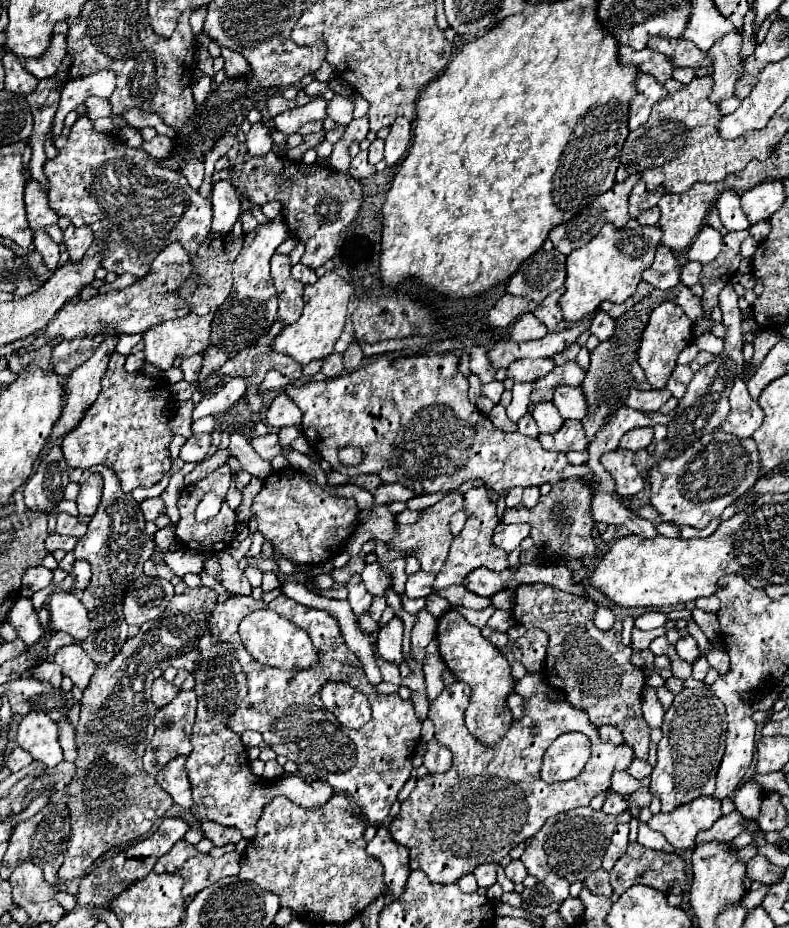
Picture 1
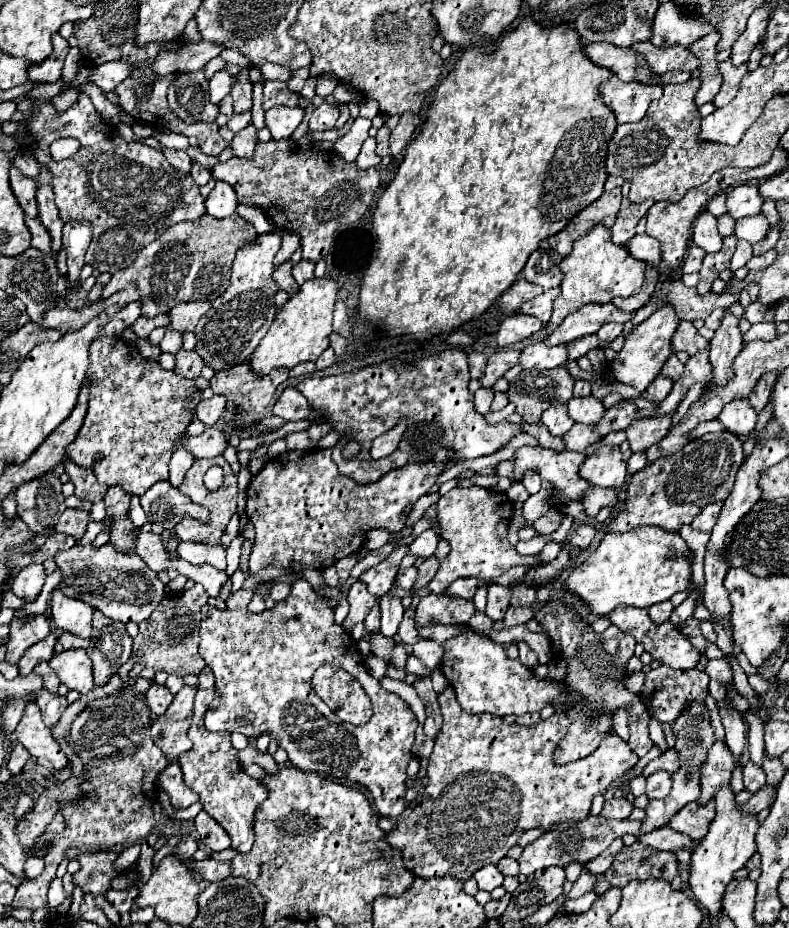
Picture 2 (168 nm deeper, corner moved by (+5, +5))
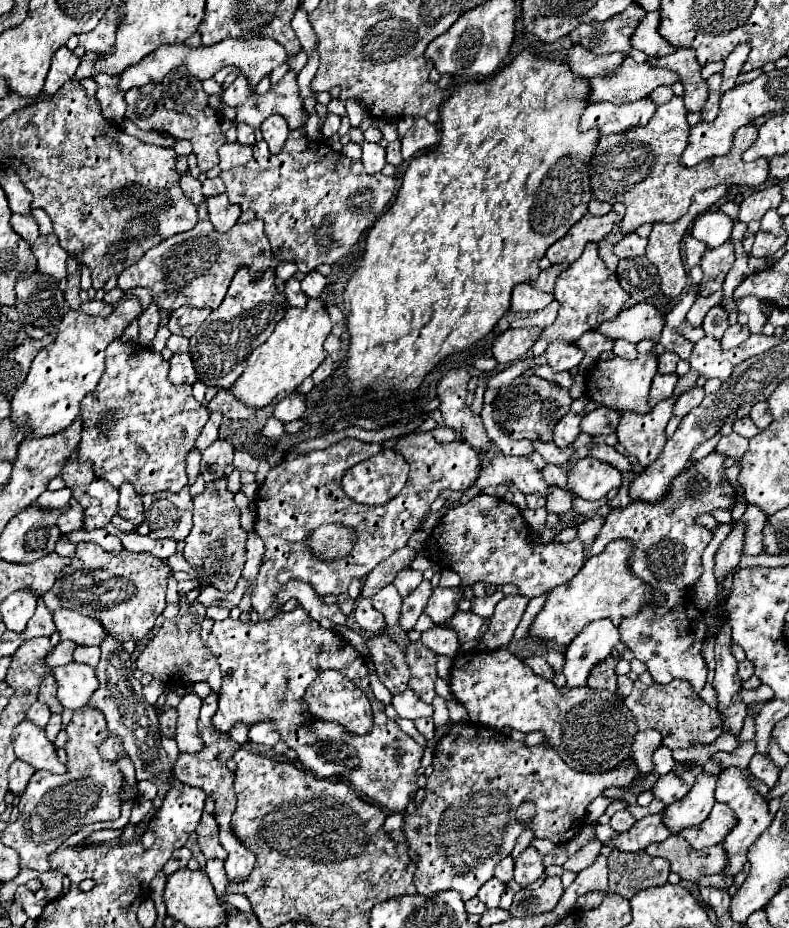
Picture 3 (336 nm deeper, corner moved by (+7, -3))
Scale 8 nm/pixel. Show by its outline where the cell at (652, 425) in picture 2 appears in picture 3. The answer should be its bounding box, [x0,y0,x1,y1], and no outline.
[674,387,704,417]

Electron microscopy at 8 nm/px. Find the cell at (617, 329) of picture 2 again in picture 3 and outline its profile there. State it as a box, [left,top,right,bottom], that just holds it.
[612,339,638,359]

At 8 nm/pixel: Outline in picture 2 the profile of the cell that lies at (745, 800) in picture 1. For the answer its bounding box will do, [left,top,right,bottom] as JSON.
[744,761,766,793]

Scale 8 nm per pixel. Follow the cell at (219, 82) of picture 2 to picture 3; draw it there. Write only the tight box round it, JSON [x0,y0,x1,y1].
[222,71,304,129]

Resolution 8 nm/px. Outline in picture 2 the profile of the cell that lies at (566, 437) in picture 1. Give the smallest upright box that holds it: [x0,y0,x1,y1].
[564,423,604,453]

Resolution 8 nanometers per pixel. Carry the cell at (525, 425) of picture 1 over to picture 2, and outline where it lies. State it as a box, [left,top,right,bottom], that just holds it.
[506,367,574,425]

